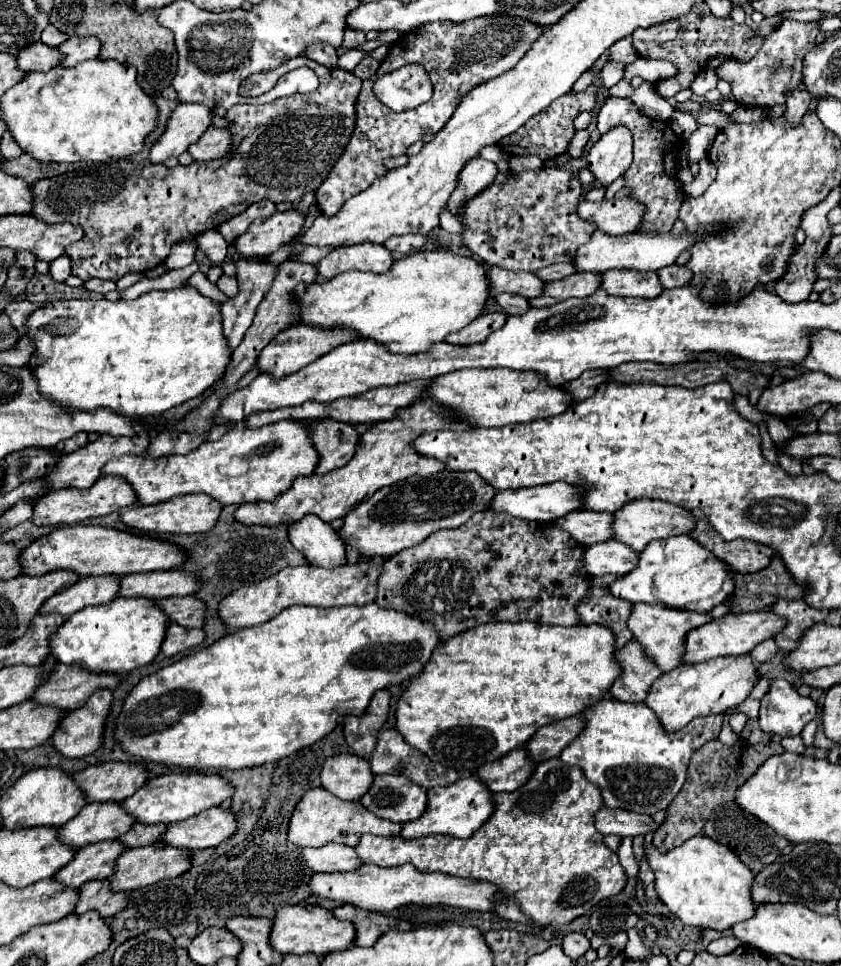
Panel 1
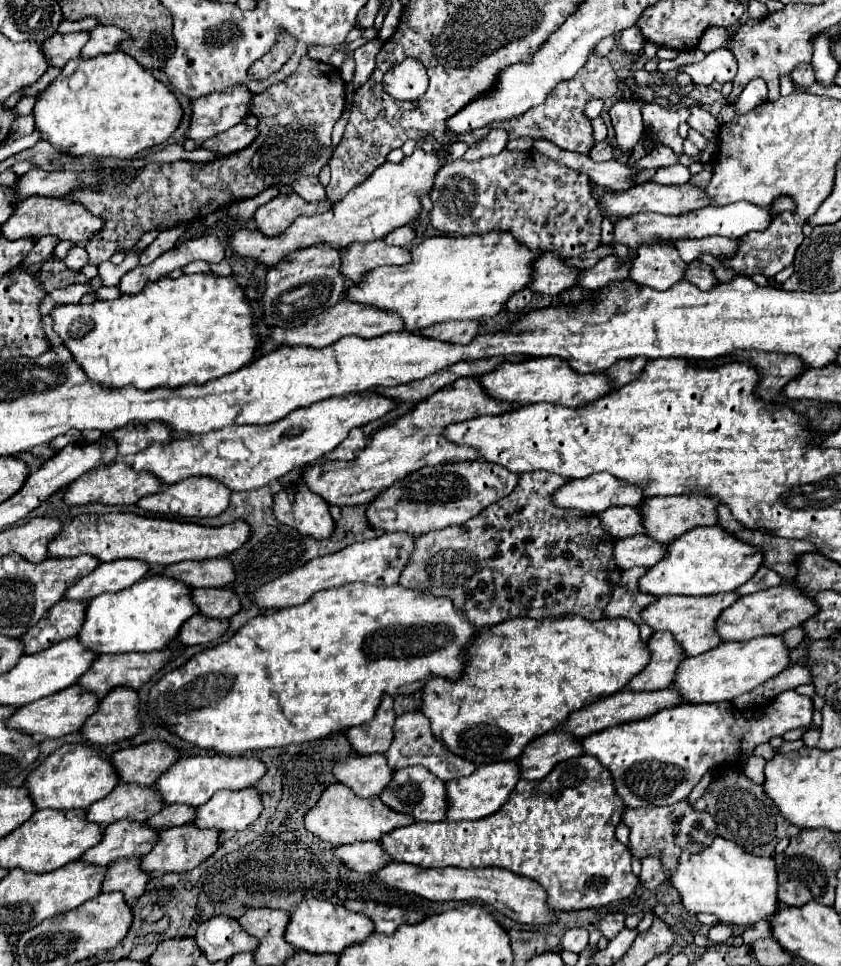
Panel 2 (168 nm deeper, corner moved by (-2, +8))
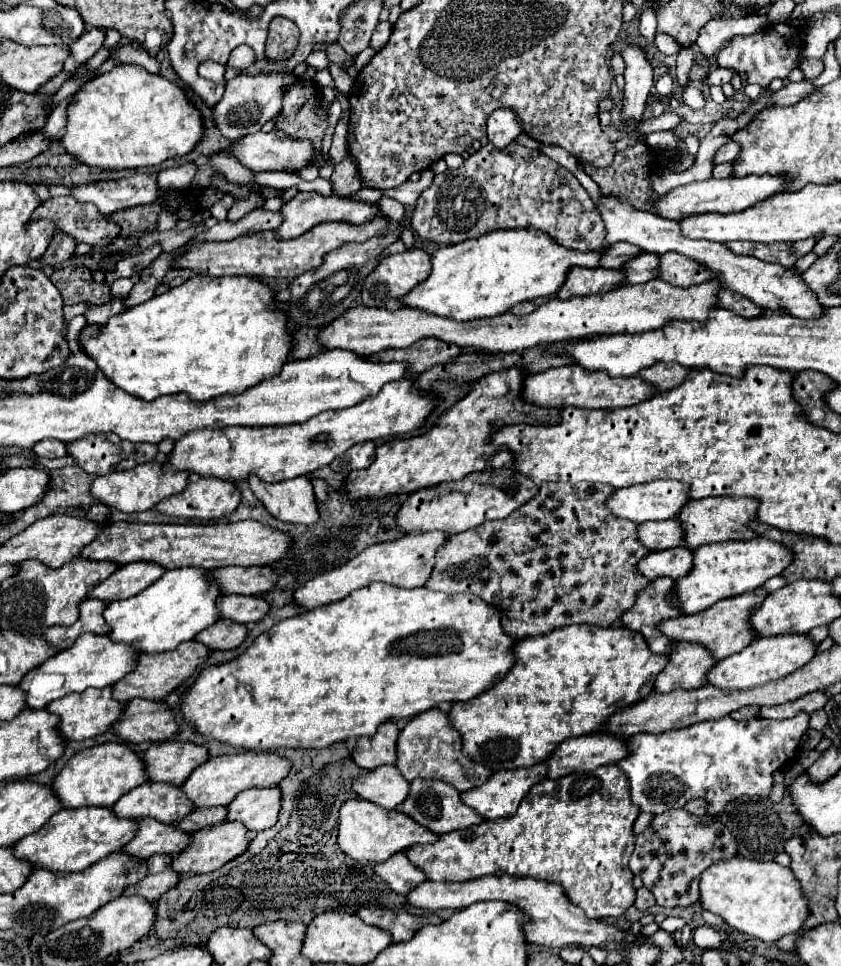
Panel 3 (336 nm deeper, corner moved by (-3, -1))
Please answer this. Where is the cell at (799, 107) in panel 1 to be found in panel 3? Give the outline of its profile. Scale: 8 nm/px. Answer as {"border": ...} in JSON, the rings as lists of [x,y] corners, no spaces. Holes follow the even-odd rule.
{"border":[[[802,59],[800,69],[804,71],[806,79],[816,79],[824,71],[824,63],[822,59]]]}

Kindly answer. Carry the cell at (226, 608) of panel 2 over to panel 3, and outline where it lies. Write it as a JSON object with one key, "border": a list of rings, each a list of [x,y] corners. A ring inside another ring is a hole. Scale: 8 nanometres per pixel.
{"border":[[[222,595],[218,599],[218,609],[222,617],[232,619],[236,623],[256,623],[268,613],[268,601],[254,595]]]}

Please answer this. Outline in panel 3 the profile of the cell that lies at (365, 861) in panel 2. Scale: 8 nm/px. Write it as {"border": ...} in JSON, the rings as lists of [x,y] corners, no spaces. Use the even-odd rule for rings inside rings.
{"border":[[[404,853],[392,855],[392,859],[386,859],[376,865],[376,873],[396,891],[396,893],[410,893],[412,887],[418,887],[418,883],[426,881],[424,871],[414,867],[410,859]]]}

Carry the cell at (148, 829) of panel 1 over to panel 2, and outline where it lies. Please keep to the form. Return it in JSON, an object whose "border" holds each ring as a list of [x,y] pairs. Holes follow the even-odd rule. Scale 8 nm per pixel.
{"border":[[[171,804],[171,806],[163,806],[161,812],[157,812],[155,816],[151,816],[145,824],[151,826],[153,830],[161,832],[173,826],[181,826],[181,824],[189,824],[189,820],[195,818],[195,808],[189,808],[185,804]]]}

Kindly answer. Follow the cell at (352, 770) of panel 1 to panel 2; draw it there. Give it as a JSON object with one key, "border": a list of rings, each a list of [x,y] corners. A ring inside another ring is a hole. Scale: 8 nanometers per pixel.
{"border":[[[383,754],[343,756],[333,766],[337,782],[349,786],[361,798],[375,798],[389,784],[391,774],[393,770],[387,766]]]}

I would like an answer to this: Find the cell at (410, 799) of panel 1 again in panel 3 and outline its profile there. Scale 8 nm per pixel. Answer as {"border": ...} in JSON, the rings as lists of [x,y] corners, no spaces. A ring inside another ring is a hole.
{"border":[[[414,779],[410,785],[412,785],[410,795],[408,795],[406,803],[402,803],[398,807],[398,811],[410,815],[416,823],[424,825],[426,829],[430,829],[438,835],[444,835],[444,833],[450,833],[456,829],[466,829],[472,825],[480,825],[484,821],[474,809],[470,809],[462,803],[460,791],[456,787],[450,787],[448,783],[442,783],[436,779]]]}

